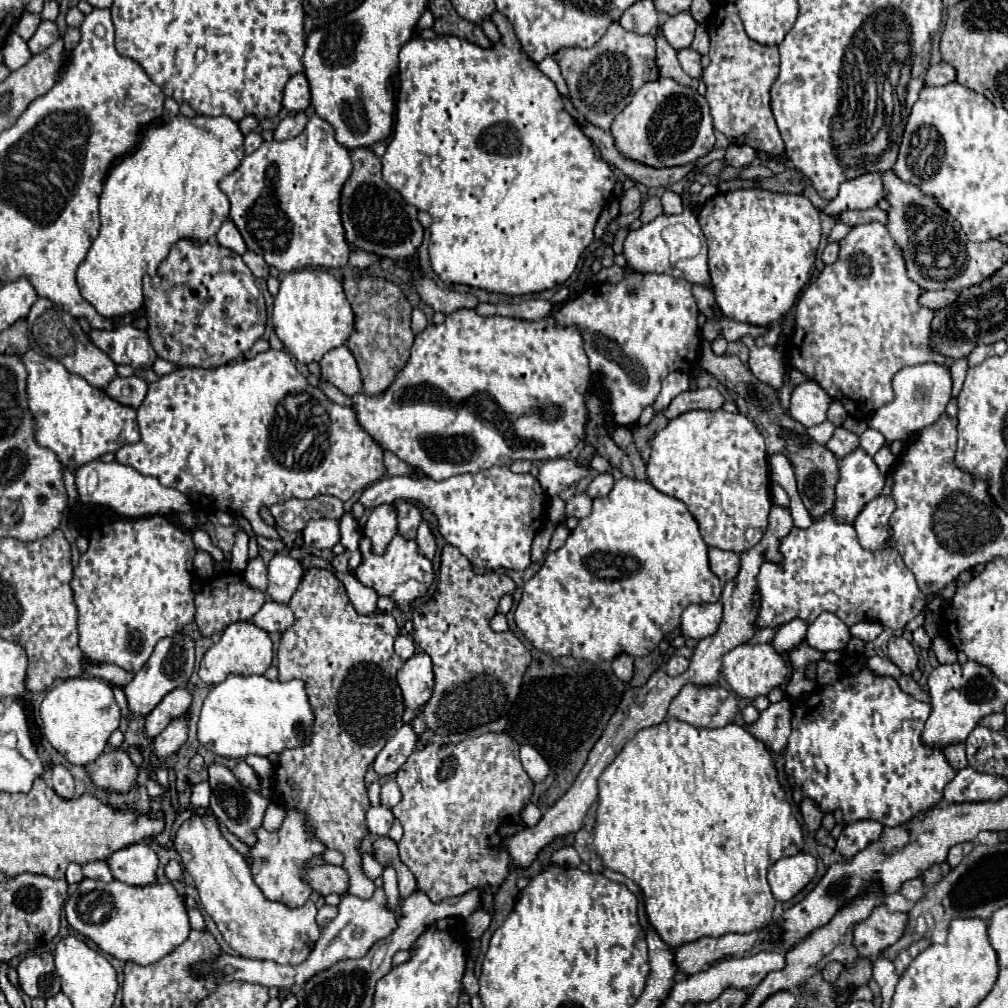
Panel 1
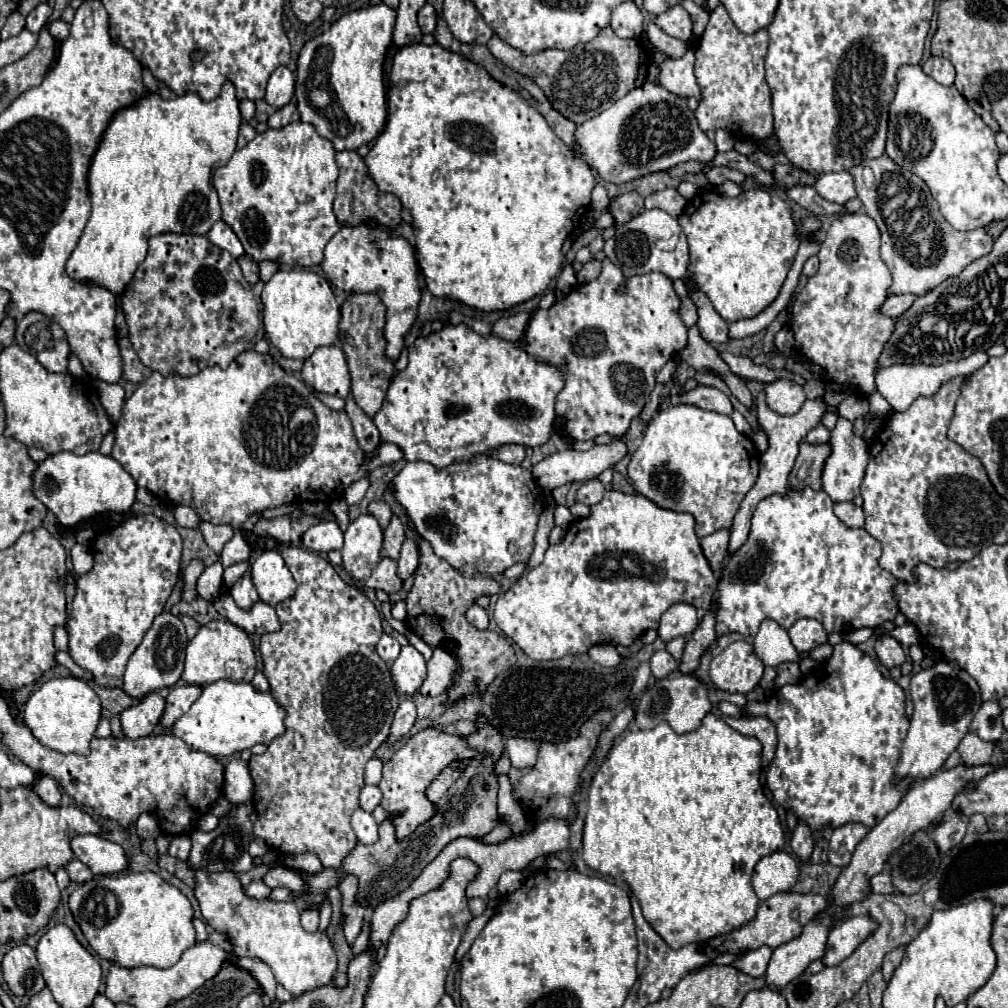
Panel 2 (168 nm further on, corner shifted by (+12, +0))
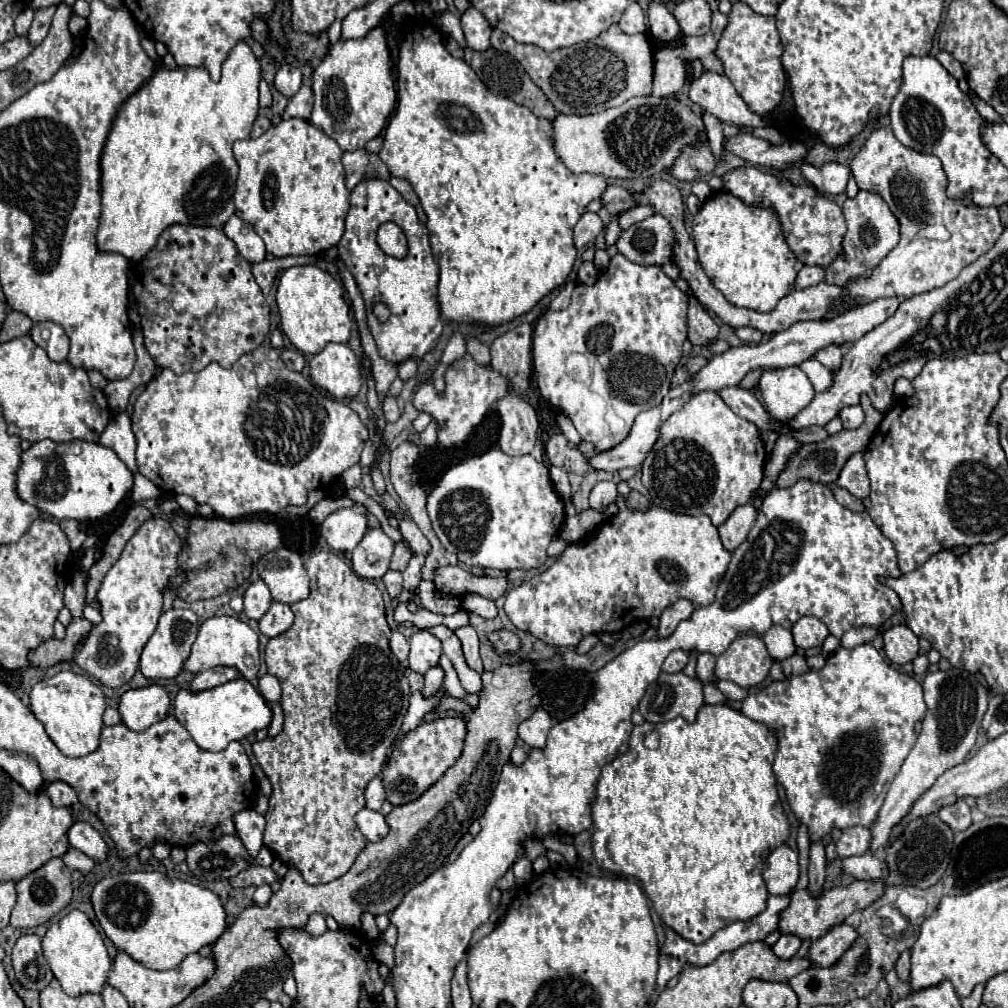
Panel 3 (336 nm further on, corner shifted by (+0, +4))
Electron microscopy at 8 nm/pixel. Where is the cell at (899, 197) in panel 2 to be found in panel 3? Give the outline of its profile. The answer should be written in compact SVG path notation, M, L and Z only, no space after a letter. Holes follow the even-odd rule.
M880 126L870 134L866 144L850 162L850 170L858 186L862 190L878 192L898 218L902 226L898 246L872 270L870 276L858 276L850 280L846 286L820 282L812 288L790 290L788 296L784 296L772 312L736 308L730 302L726 302L726 298L712 286L712 282L698 264L694 242L684 228L684 202L680 190L674 184L662 178L654 178L646 184L644 190L636 192L634 196L636 204L652 206L654 214L662 214L672 224L674 264L678 266L680 276L688 282L690 290L700 300L700 304L712 310L724 324L732 328L750 326L766 334L782 332L800 320L822 320L828 308L834 304L844 304L850 308L868 304L878 298L910 298L940 288L946 282L954 280L962 268L966 268L984 252L988 252L1004 230L996 206L980 208L972 204L970 196L960 196L954 200L948 198L948 178L940 160L932 154L922 154L900 144L900 140L896 140L896 136L892 134L890 126Z

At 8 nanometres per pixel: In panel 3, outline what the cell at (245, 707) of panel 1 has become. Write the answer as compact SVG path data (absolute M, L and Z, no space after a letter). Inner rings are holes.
M238 678L200 692L192 692L190 688L180 688L174 698L174 716L188 730L194 742L208 752L220 752L230 742L244 740L250 732L270 726L272 720L272 712L266 706L264 698L246 678Z

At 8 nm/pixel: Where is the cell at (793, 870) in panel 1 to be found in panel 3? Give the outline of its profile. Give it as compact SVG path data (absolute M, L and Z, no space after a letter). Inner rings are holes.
M782 844L770 852L764 864L764 882L774 896L790 894L798 882L798 854Z

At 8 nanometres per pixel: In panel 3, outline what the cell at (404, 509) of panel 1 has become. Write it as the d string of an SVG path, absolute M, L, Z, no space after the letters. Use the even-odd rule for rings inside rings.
M398 542L398 544L394 546L394 556L392 556L392 562L390 562L390 570L402 572L402 570L408 566L408 560L410 560L408 544L406 544L406 542Z

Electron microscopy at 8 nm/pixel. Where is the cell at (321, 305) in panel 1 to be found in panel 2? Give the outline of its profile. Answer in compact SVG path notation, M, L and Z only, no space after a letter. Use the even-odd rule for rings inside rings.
M278 270L262 290L264 328L268 340L284 358L306 360L320 346L330 346L338 340L340 308L334 292L324 276L312 270Z

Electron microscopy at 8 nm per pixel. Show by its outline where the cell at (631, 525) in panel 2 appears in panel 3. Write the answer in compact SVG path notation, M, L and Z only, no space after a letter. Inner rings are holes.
M618 496L616 504L620 506L620 512L604 522L588 542L568 544L562 556L546 572L522 582L506 594L504 610L516 628L534 634L550 646L568 648L576 646L588 634L616 632L632 620L660 616L660 612L678 598L686 598L694 602L694 606L712 604L732 554L722 546L718 528L710 518L706 514L674 514L658 506L650 506L648 512L632 512L626 508L622 496Z

